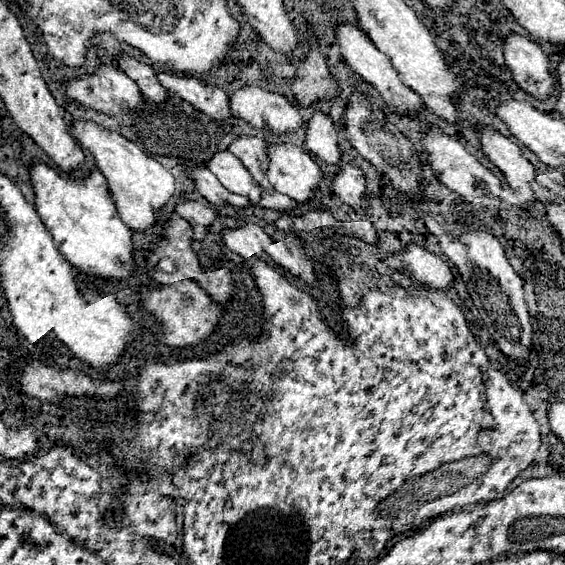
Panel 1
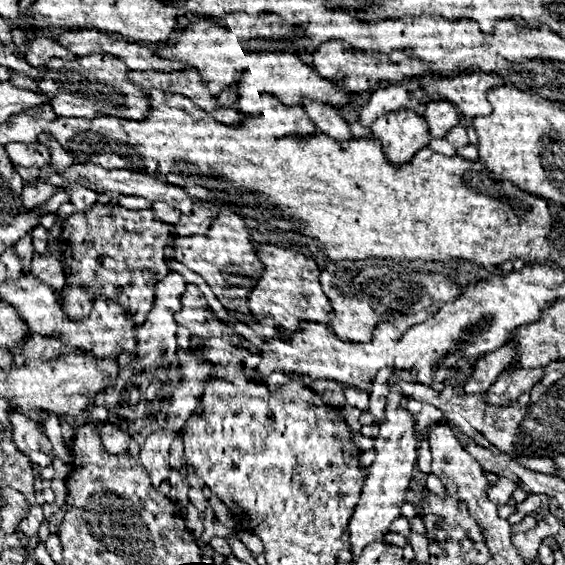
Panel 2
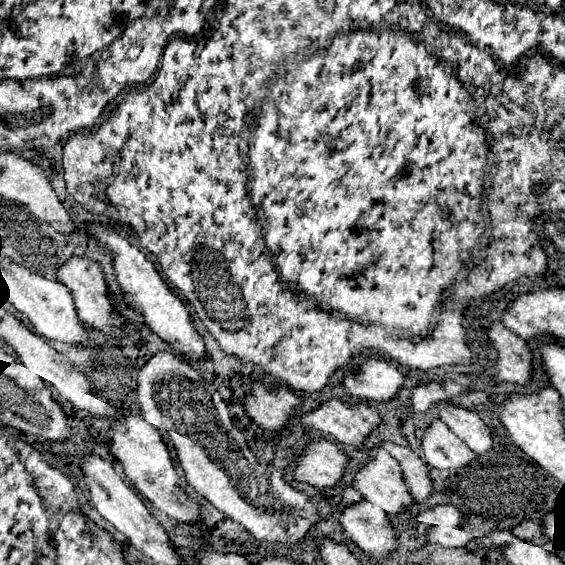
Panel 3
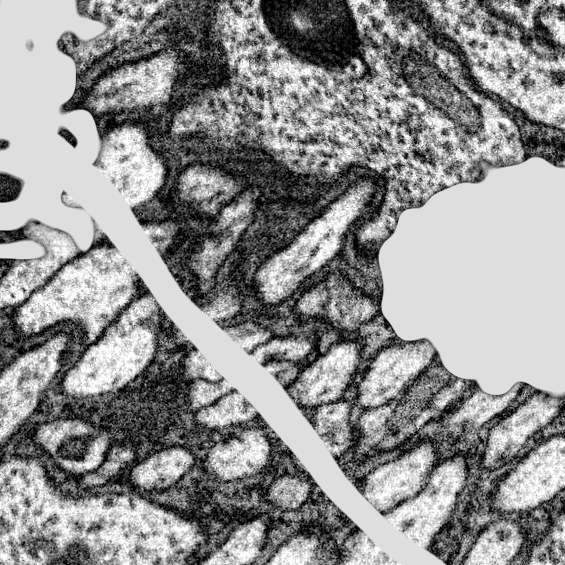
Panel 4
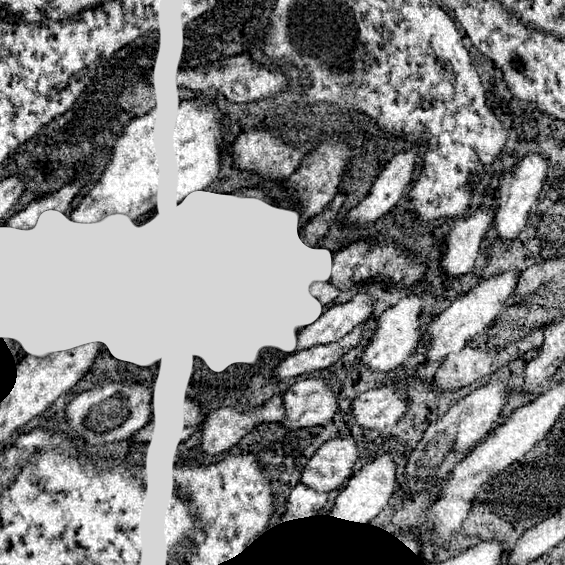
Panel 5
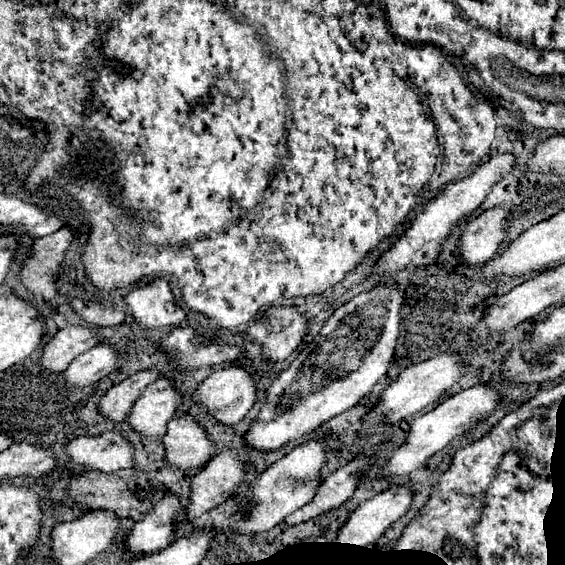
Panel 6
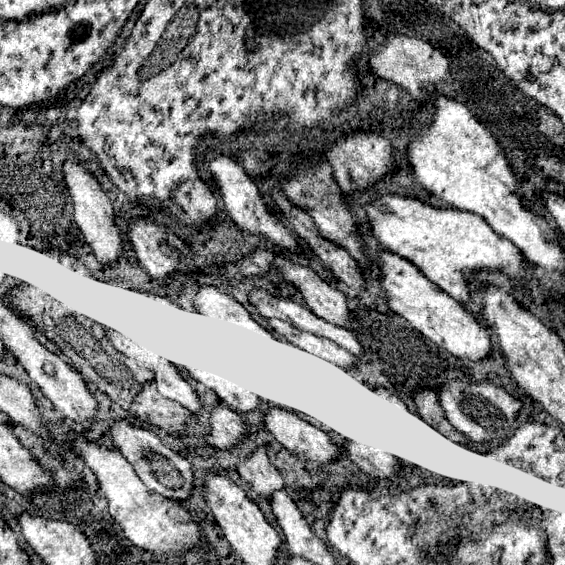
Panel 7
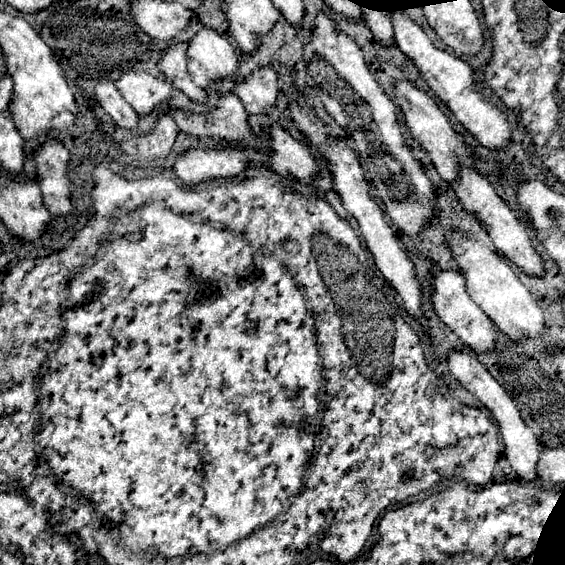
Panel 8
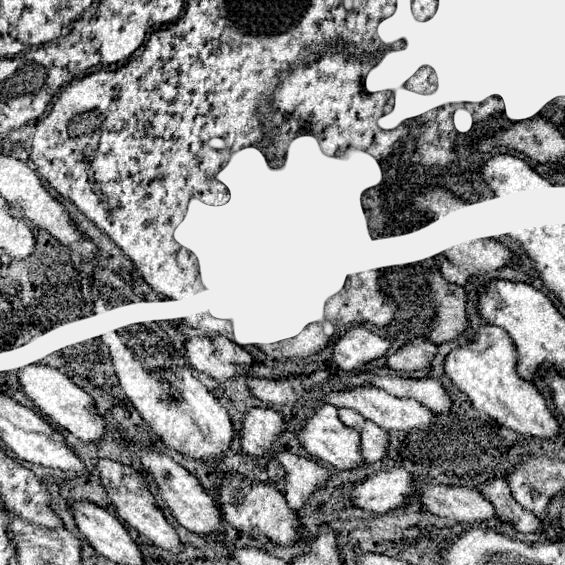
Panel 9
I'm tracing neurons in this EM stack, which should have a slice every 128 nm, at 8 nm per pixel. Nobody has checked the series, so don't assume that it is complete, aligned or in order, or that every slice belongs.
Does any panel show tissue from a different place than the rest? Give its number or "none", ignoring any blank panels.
2

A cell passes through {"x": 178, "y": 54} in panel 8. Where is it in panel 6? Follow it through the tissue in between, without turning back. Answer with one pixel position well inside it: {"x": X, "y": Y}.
{"x": 116, "y": 404}

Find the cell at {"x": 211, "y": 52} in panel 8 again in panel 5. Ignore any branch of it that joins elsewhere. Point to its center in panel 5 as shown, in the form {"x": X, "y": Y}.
{"x": 397, "y": 335}

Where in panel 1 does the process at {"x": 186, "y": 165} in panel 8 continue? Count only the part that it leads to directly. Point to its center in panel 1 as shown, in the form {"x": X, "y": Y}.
{"x": 250, "y": 242}

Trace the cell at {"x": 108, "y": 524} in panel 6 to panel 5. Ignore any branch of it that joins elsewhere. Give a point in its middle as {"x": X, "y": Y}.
{"x": 301, "y": 503}

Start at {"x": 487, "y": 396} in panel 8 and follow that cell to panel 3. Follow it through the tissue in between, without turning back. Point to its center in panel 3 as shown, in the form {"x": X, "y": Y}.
{"x": 18, "y": 179}

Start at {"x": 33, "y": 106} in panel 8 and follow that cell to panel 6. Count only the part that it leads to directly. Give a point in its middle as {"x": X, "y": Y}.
{"x": 8, "y": 330}

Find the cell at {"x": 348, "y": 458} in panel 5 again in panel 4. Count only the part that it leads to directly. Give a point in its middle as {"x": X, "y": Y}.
{"x": 289, "y": 493}

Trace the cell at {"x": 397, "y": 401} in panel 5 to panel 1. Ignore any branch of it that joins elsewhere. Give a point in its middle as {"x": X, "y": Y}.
{"x": 319, "y": 138}

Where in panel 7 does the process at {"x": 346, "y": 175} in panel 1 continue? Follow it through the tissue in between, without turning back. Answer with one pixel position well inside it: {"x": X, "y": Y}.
{"x": 170, "y": 383}

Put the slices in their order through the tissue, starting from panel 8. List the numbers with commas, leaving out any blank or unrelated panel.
8, 3, 6, 9, 1, 4, 7, 5

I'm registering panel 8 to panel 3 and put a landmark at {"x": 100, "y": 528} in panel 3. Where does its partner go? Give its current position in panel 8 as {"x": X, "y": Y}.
{"x": 523, "y": 106}

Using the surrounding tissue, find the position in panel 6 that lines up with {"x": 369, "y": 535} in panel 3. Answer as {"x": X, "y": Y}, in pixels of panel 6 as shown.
{"x": 161, "y": 474}

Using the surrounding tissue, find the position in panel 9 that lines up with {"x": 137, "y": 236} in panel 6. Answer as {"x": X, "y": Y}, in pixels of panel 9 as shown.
{"x": 390, "y": 292}

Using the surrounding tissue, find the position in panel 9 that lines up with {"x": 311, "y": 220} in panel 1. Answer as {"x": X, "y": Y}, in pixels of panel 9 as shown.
{"x": 270, "y": 373}

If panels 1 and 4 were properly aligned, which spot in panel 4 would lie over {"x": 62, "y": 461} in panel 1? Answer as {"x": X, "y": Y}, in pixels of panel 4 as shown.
{"x": 88, "y": 48}

